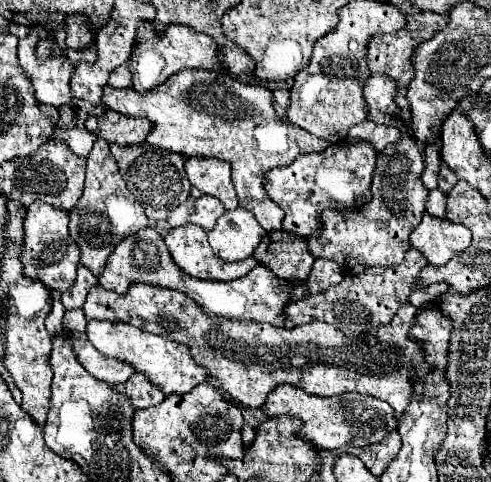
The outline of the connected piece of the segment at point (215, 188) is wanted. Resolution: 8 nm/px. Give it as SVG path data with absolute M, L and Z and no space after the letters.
M191 157L185 165L189 181L193 187L201 189L205 195L217 197L223 207L235 209L237 207L237 193L231 183L231 165L221 159L197 159Z

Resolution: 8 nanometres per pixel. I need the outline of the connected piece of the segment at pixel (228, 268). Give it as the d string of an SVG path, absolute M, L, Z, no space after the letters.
M185 225L185 227L175 227L169 231L169 235L165 237L165 243L169 247L169 253L173 257L173 261L177 263L177 267L181 271L185 271L191 277L197 279L211 279L211 281L231 281L231 279L239 279L245 277L253 267L259 265L259 261L251 255L243 261L221 261L209 247L207 243L207 233L199 227L199 225Z

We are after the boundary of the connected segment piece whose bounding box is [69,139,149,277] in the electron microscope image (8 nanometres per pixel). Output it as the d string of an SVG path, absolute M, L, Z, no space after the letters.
M97 139L91 153L87 155L87 177L85 177L85 191L77 205L69 211L71 223L69 233L81 247L81 265L91 269L93 275L101 275L105 269L105 261L109 253L121 243L127 235L137 233L141 227L149 223L145 209L137 203L133 193L129 193L125 179L119 173L117 161L109 151L109 143L105 139Z

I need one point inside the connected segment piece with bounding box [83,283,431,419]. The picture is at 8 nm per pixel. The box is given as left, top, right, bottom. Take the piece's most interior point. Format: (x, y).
(248, 359)

